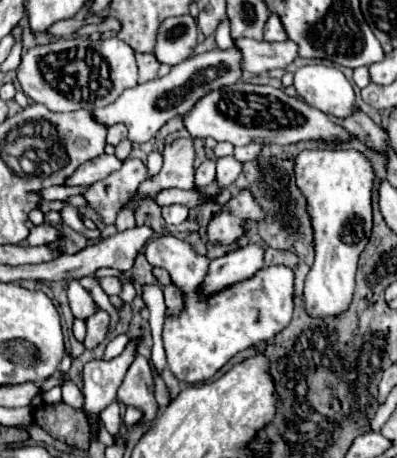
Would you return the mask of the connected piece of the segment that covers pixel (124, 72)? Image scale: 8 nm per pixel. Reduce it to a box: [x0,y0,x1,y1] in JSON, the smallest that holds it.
[16,37,138,111]

